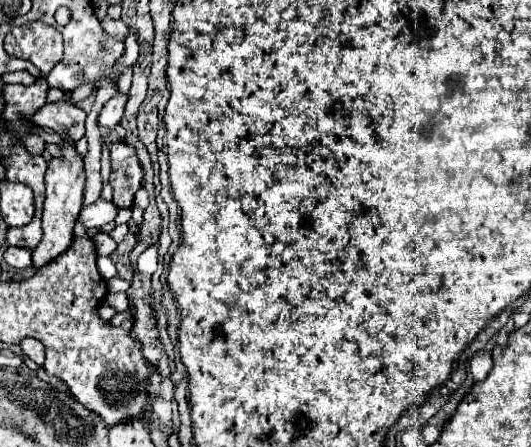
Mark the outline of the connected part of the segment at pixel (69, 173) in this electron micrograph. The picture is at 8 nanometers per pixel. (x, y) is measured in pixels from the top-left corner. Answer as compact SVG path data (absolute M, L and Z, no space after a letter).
M66 137L62 139L64 139L64 143L60 145L62 157L52 157L48 161L48 171L46 171L46 203L44 203L44 213L42 213L44 235L42 235L40 245L32 251L32 265L38 269L54 261L72 245L76 215L80 213L84 205L84 183L86 183L84 157L78 155L76 145L72 141L68 141Z

